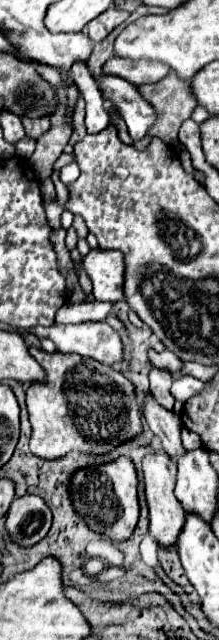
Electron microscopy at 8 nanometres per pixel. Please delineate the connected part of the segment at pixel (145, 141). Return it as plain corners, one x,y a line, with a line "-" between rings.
170,72
164,80
156,84
142,84
138,86
138,92
146,98
146,102
152,104
156,112
156,122
141,141
134,142
137,150
144,150
150,143
152,136
158,136
162,140
176,142
178,128
184,120
190,118
196,100
190,96
188,82
180,80
174,72

